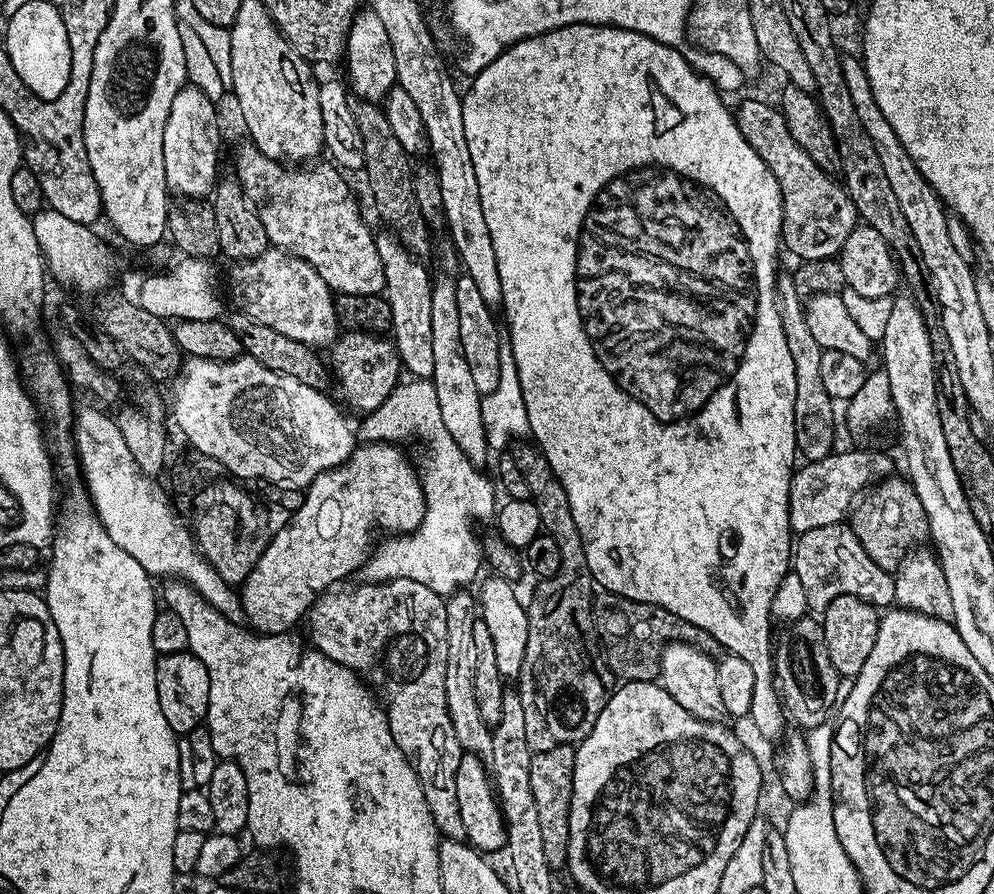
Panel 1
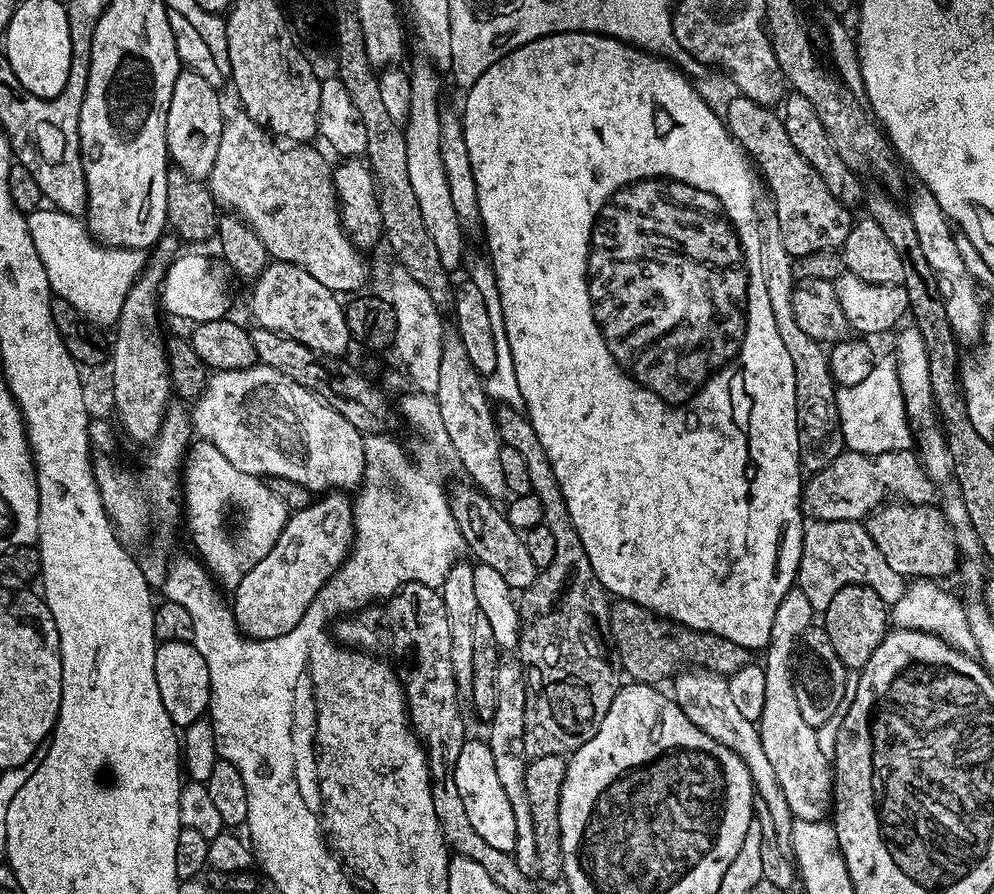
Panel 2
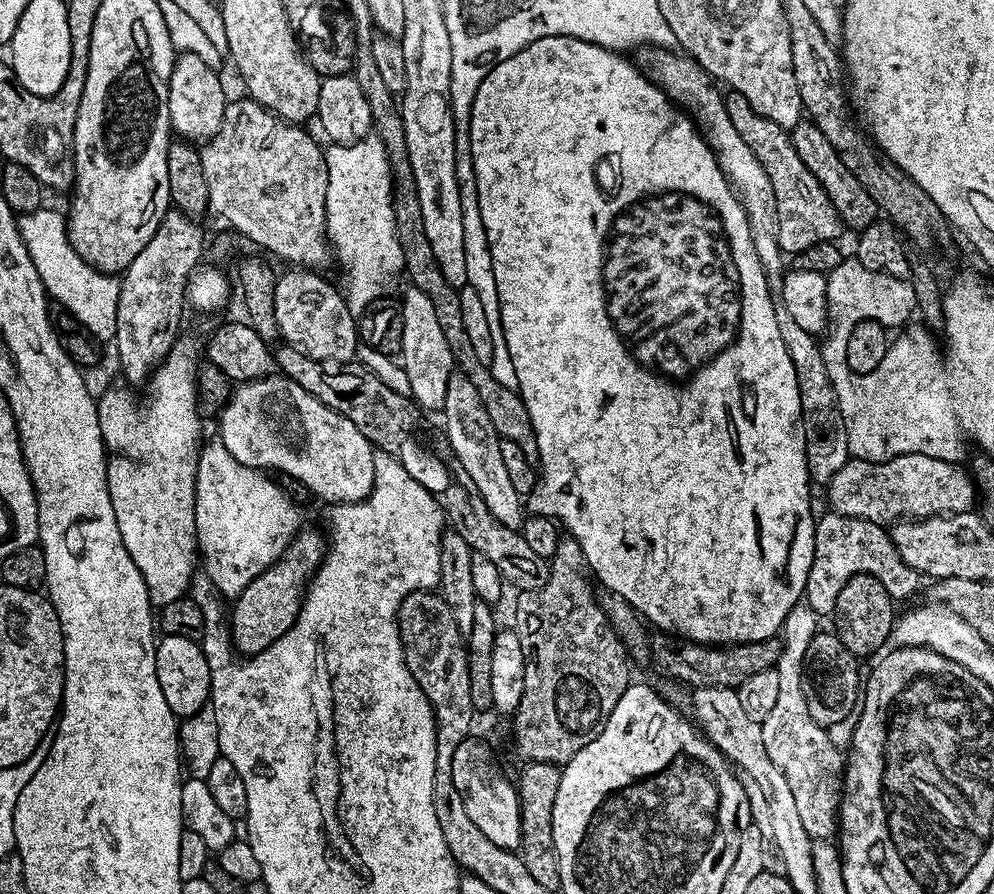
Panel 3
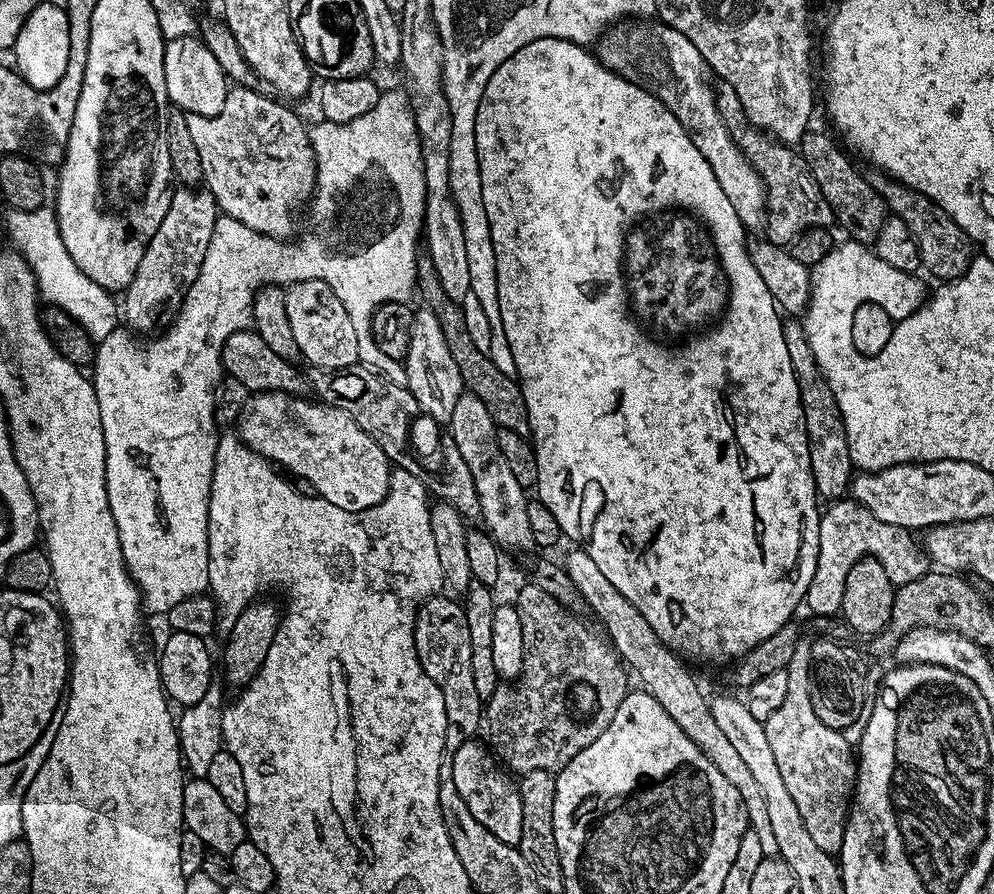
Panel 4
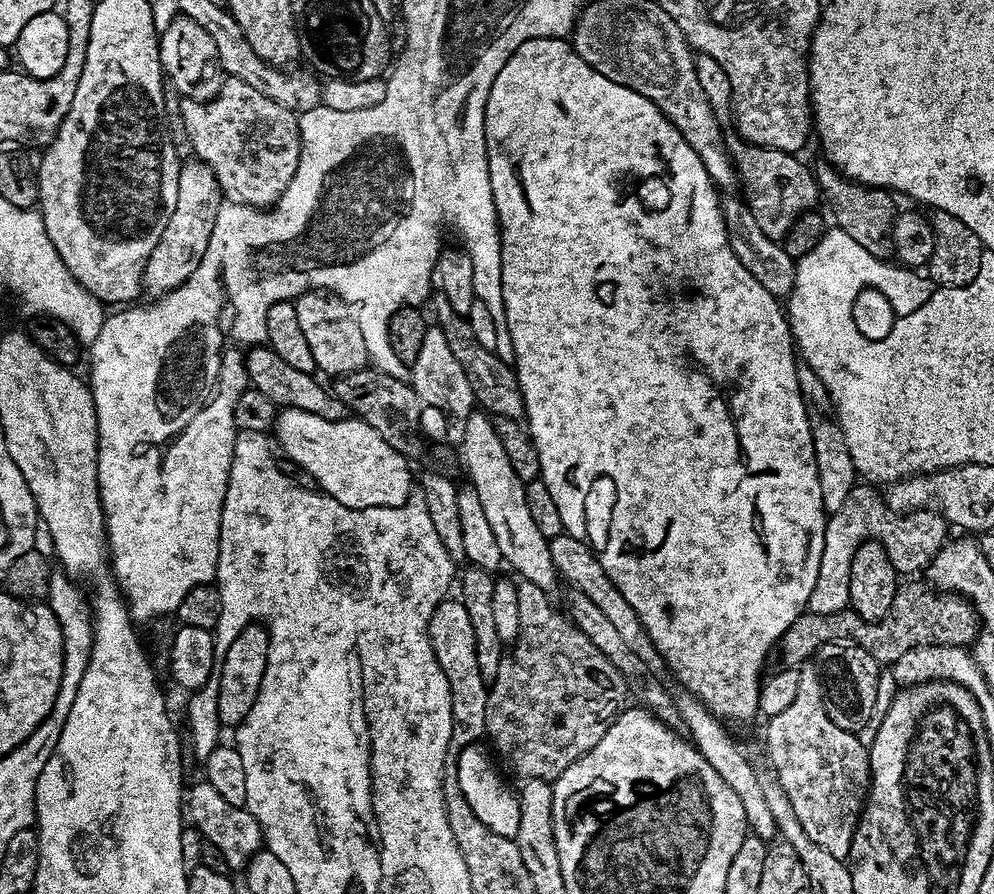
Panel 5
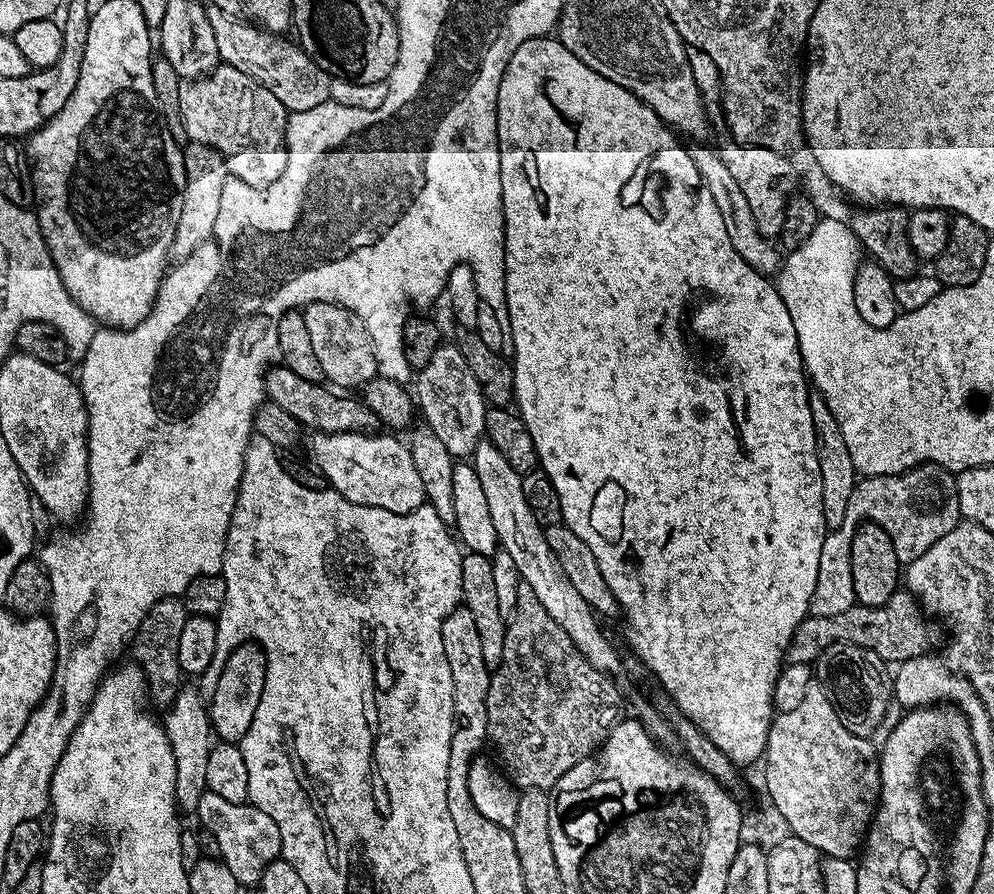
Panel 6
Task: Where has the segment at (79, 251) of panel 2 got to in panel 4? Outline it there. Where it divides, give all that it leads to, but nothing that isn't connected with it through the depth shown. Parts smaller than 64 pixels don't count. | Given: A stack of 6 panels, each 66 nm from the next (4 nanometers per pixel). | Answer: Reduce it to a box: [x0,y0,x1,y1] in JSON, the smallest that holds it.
[8,206,118,342]

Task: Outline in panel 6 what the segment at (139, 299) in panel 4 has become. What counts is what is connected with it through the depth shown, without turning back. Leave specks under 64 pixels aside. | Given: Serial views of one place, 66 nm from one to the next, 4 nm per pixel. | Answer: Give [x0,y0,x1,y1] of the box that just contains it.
[171,142,230,258]

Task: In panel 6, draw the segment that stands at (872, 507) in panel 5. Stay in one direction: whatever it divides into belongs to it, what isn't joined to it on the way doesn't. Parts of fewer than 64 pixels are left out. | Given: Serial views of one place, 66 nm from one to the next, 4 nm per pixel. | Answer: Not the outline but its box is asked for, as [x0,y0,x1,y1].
[808,464,961,616]

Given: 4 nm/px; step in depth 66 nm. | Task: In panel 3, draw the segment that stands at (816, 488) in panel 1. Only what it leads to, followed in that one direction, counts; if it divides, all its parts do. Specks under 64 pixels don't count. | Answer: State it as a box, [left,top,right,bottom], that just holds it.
[826,454,978,526]

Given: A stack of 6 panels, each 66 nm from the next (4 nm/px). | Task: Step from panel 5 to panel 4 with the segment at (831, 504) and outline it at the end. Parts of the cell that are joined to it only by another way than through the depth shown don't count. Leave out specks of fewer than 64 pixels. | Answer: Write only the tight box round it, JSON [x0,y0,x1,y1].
[784,319,854,502]

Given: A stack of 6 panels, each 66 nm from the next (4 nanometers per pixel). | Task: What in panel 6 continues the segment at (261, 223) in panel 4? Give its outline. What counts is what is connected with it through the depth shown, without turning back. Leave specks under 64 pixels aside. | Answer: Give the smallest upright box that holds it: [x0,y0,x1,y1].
[178,62,290,188]

